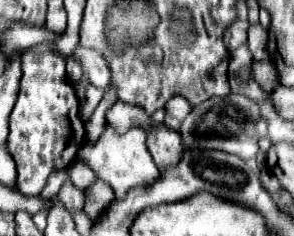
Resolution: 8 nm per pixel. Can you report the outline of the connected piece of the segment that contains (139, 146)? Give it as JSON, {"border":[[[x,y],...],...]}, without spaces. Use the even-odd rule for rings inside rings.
{"border":[[[131,128],[123,136],[119,136],[119,134],[105,136],[103,134],[97,140],[97,144],[93,144],[93,146],[86,142],[79,152],[79,158],[87,162],[87,166],[97,174],[99,180],[107,182],[113,188],[117,200],[123,200],[129,190],[147,188],[161,178],[159,168],[153,164],[153,158],[145,146],[145,140],[147,140],[147,134],[141,128]]]}

